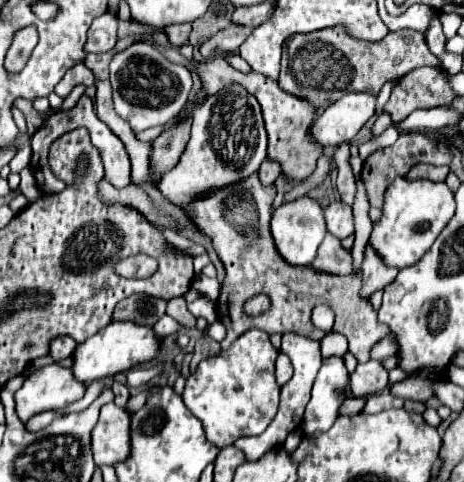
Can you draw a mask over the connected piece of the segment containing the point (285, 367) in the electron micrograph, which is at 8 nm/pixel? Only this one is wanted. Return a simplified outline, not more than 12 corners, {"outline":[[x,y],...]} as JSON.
{"outline":[[279,352],[275,363],[277,383],[283,386],[293,375],[290,359]]}

